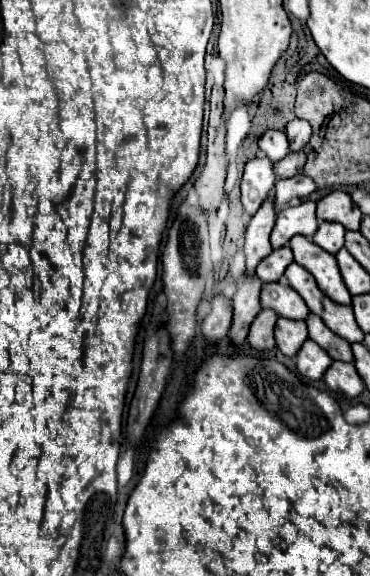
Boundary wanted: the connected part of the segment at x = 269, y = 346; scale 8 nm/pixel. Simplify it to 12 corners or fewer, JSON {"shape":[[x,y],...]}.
{"shape":[[261,311],[247,343],[253,351],[273,351],[277,313]]}

